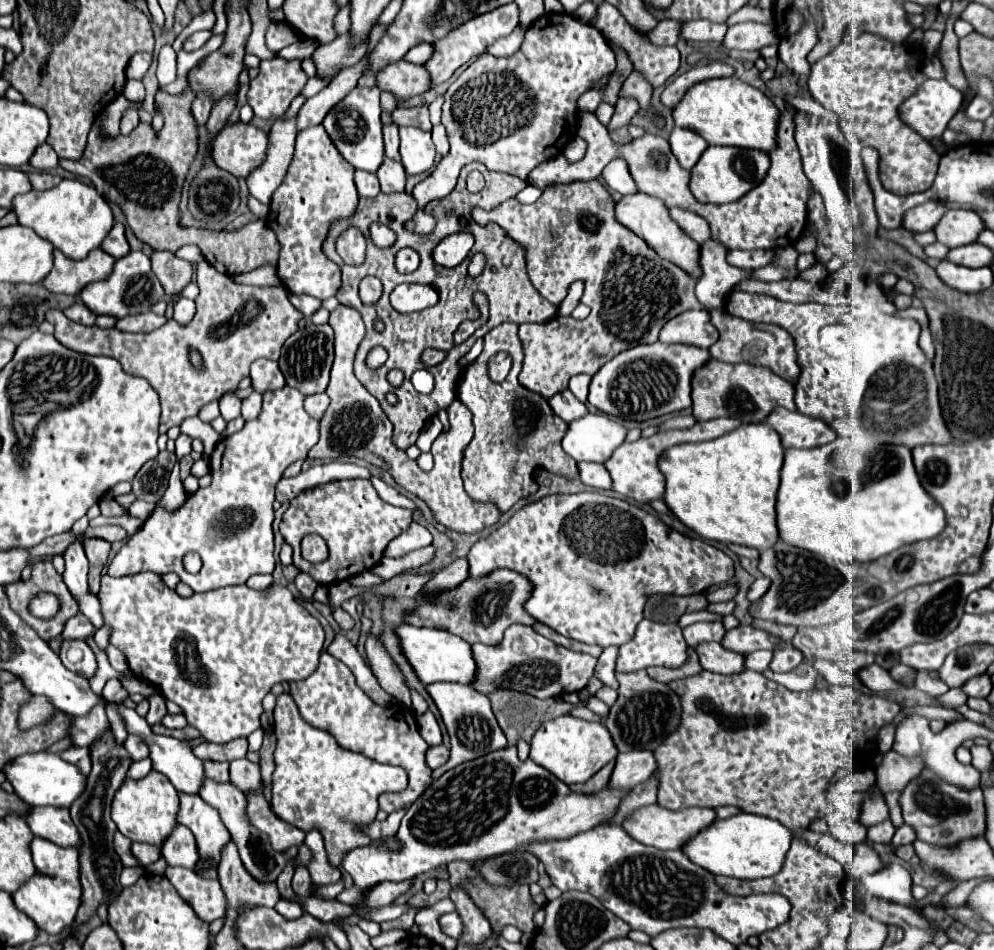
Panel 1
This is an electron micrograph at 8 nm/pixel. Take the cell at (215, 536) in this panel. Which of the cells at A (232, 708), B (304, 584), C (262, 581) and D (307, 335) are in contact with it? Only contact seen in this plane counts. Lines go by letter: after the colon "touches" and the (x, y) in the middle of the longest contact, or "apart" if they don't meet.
A: touches (134, 573)
B: apart
C: touches (258, 573)
D: touches (303, 401)

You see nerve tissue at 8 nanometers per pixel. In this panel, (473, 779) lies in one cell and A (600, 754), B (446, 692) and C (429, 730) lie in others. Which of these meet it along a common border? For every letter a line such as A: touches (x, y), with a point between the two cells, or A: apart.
A: touches (549, 771)
B: touches (477, 757)
C: apart

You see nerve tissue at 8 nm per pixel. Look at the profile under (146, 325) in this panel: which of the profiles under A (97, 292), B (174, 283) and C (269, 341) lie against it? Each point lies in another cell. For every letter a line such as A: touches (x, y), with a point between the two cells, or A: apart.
A: touches (133, 314)
B: apart
C: touches (141, 332)

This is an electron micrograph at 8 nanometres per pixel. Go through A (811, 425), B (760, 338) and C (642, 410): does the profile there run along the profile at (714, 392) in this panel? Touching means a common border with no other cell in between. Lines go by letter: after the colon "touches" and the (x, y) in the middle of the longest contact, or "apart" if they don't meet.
A: touches (777, 407)
B: touches (754, 365)
C: touches (692, 380)

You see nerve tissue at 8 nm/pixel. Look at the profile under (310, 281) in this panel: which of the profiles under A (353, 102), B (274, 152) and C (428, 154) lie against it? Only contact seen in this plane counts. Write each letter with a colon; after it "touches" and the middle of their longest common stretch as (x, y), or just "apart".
A: touches (346, 159)
B: touches (287, 169)
C: touches (404, 168)

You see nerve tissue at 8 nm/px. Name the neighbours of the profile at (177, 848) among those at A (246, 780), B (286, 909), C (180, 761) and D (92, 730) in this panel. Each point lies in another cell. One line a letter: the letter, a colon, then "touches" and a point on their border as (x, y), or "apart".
A: apart
B: apart
C: apart
D: apart

